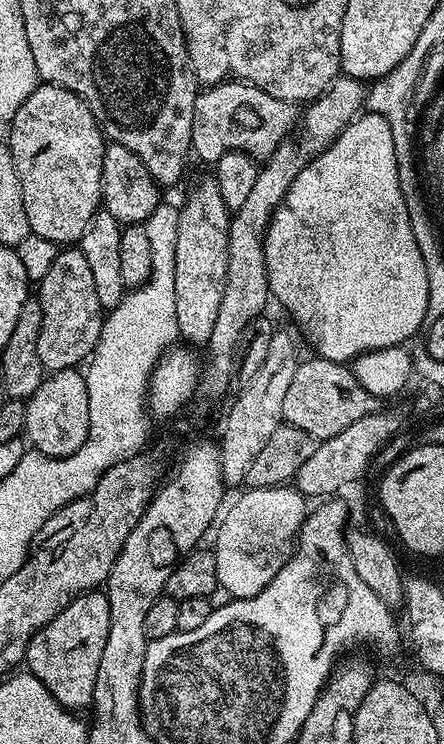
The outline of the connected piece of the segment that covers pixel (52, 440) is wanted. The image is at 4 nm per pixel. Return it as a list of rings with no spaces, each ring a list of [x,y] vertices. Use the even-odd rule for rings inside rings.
[[[76,368],[48,372],[43,382],[38,386],[38,390],[34,390],[34,394],[28,397],[24,409],[26,410],[26,418],[24,419],[23,435],[27,437],[30,444],[30,439],[32,439],[31,447],[35,451],[47,456],[74,454],[78,450],[78,446],[82,446],[82,442],[86,442],[90,430],[90,398],[86,390],[84,372]]]

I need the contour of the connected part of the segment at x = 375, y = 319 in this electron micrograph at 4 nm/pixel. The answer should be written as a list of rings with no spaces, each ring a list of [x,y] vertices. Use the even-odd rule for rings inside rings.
[[[365,111],[347,124],[339,136],[323,149],[294,178],[290,190],[284,200],[272,211],[272,217],[264,229],[264,258],[268,275],[268,290],[273,301],[276,300],[292,315],[292,320],[308,335],[310,343],[316,347],[315,355],[321,360],[333,360],[339,364],[355,361],[361,352],[370,352],[373,348],[394,348],[407,338],[420,323],[423,325],[428,310],[428,275],[424,269],[422,250],[418,250],[418,242],[414,238],[414,230],[410,222],[408,207],[402,194],[402,186],[398,178],[396,151],[394,150],[394,134],[390,134],[390,122],[376,112]]]

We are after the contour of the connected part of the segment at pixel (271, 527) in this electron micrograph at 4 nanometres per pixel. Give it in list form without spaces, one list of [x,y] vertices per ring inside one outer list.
[[[292,486],[248,488],[223,513],[216,532],[216,565],[220,586],[234,598],[258,595],[282,570],[294,551],[292,508],[306,504],[306,498]]]

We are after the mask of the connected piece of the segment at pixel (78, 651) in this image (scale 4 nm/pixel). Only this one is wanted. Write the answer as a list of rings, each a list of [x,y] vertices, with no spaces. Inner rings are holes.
[[[100,590],[85,592],[33,634],[26,657],[27,671],[43,682],[64,709],[87,709],[94,698],[94,682],[98,682],[98,662],[102,662],[102,650],[106,650],[106,634],[110,634],[108,597]]]

